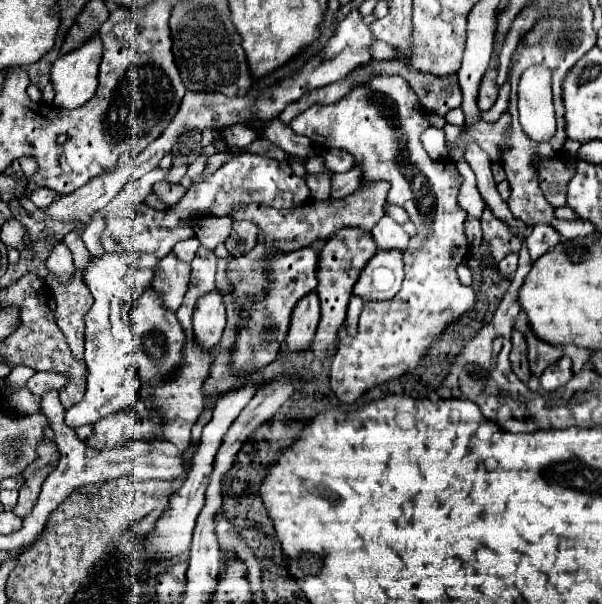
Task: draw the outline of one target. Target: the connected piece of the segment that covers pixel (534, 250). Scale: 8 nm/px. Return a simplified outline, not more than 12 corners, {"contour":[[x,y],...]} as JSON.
{"contour":[[536,224],[528,238],[532,260],[560,242],[554,226]]}

